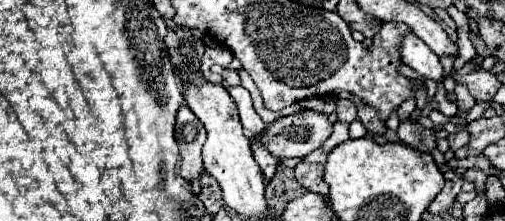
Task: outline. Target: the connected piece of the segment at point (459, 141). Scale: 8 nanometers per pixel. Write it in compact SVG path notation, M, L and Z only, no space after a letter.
M463 126L463 128L459 128L459 132L449 134L449 148L451 148L451 150L459 150L459 148L463 148L463 146L469 142L469 138L471 138L471 134L469 134L467 128Z

